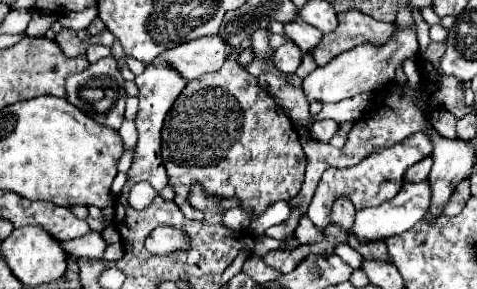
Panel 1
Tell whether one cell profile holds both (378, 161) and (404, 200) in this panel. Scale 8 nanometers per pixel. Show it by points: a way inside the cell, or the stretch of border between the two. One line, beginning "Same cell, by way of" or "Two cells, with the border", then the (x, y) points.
Two cells, with the border (356, 211), (375, 208), (390, 201), (399, 193), (402, 182), (404, 182)

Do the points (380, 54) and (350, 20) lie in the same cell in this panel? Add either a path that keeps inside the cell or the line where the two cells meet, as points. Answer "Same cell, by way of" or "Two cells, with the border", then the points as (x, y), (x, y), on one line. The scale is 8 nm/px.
Two cells, with the border (317, 66), (328, 65), (329, 61), (336, 59), (341, 53), (368, 42), (370, 44), (384, 44), (393, 32), (394, 24)

